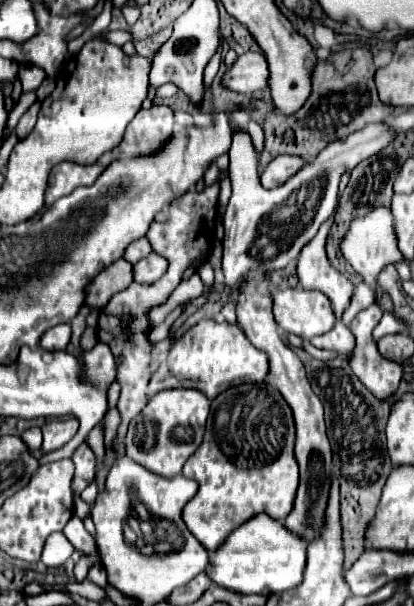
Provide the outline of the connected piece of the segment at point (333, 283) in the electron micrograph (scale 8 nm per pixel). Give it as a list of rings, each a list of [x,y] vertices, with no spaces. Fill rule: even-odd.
[[[332,218],[326,224],[322,224],[318,234],[302,248],[302,252],[298,256],[298,278],[304,286],[304,290],[318,290],[328,296],[328,300],[336,308],[336,320],[340,322],[344,310],[348,308],[348,304],[352,300],[354,282],[348,280],[344,274],[340,274],[338,270],[334,270],[330,266],[326,254],[322,252],[324,238],[328,234],[330,224],[332,224]]]

